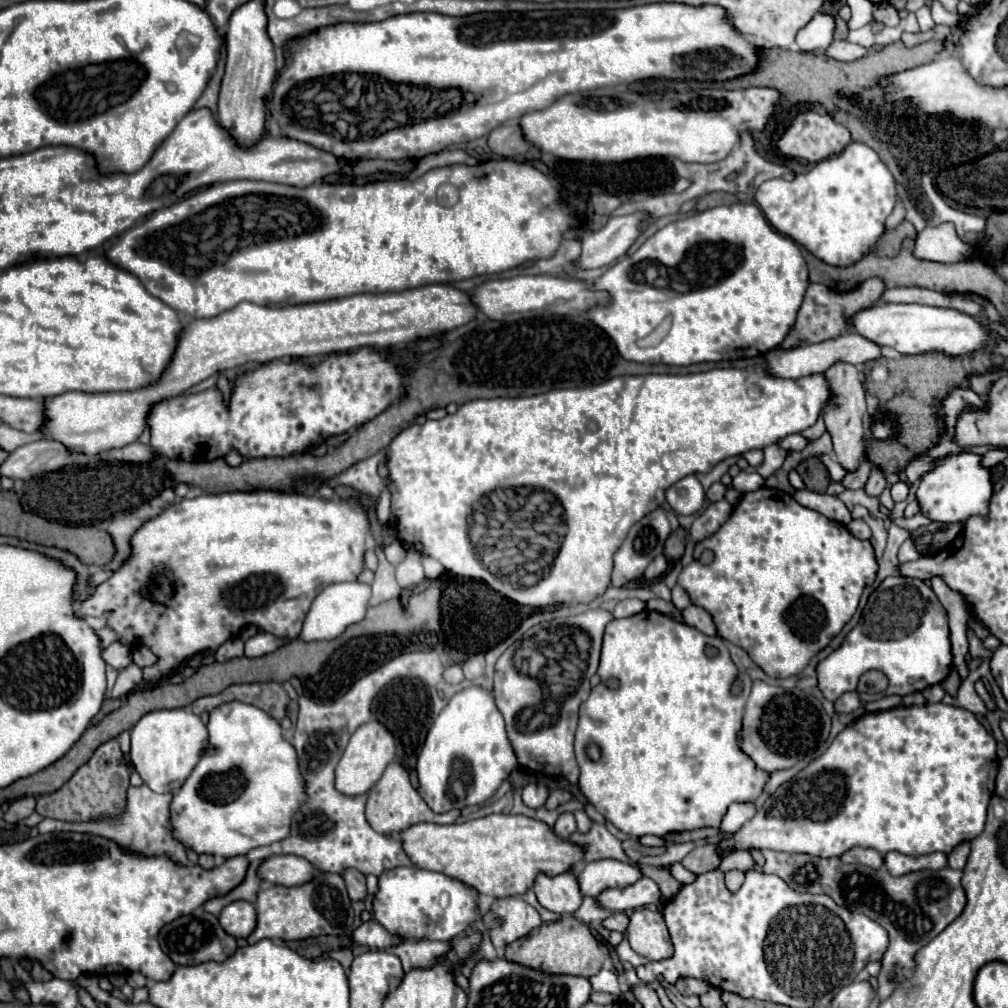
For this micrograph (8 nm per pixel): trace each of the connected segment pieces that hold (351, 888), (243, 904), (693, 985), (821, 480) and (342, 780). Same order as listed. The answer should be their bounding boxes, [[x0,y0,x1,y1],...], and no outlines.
[[342,868,366,900],[220,900,256,938],[676,980,710,996],[796,456,830,492],[336,720,394,796]]

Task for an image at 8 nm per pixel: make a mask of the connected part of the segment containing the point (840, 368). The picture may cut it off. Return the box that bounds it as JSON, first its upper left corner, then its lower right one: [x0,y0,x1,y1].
[824,364,868,472]

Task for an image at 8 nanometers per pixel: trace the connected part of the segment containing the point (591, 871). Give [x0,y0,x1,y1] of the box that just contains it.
[578,860,642,898]

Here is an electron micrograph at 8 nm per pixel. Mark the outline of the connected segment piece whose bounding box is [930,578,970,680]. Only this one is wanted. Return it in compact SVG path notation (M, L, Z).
M940 578L930 580L934 594L938 596L940 604L948 612L948 626L950 626L950 644L952 644L952 658L954 658L954 670L960 674L960 680L966 680L968 668L966 668L966 654L968 654L968 606L964 598L958 592L952 592Z

